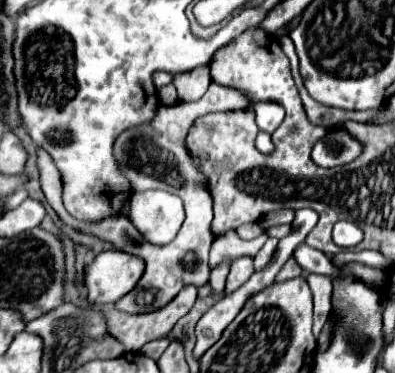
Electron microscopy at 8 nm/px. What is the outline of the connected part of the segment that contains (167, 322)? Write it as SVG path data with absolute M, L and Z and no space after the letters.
M194 286L184 287L180 295L164 309L146 315L128 315L116 311L114 307L106 307L108 329L118 341L124 343L126 351L140 351L146 343L170 333L177 321L190 311L197 293Z

